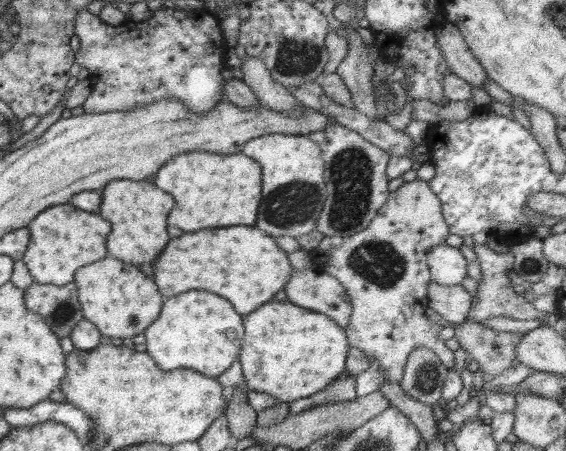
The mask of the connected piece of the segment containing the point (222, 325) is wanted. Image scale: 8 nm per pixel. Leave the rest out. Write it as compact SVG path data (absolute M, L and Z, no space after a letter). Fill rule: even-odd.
M206 290L185 291L182 295L165 297L161 307L162 313L144 331L146 352L158 364L162 371L193 369L206 377L216 378L224 373L239 353L244 339L242 315L232 309L232 303Z

